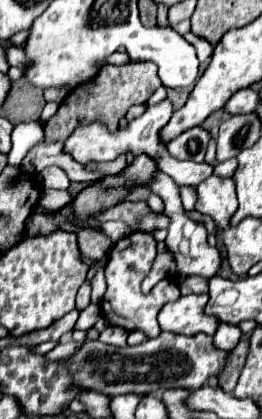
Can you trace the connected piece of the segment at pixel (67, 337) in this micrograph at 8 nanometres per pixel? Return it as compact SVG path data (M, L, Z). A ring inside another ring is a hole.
M71 331L64 334L60 338L58 345L52 349L52 351L45 354L45 357L48 361L66 359L71 356L78 347L81 347L81 345L82 343L73 341Z

